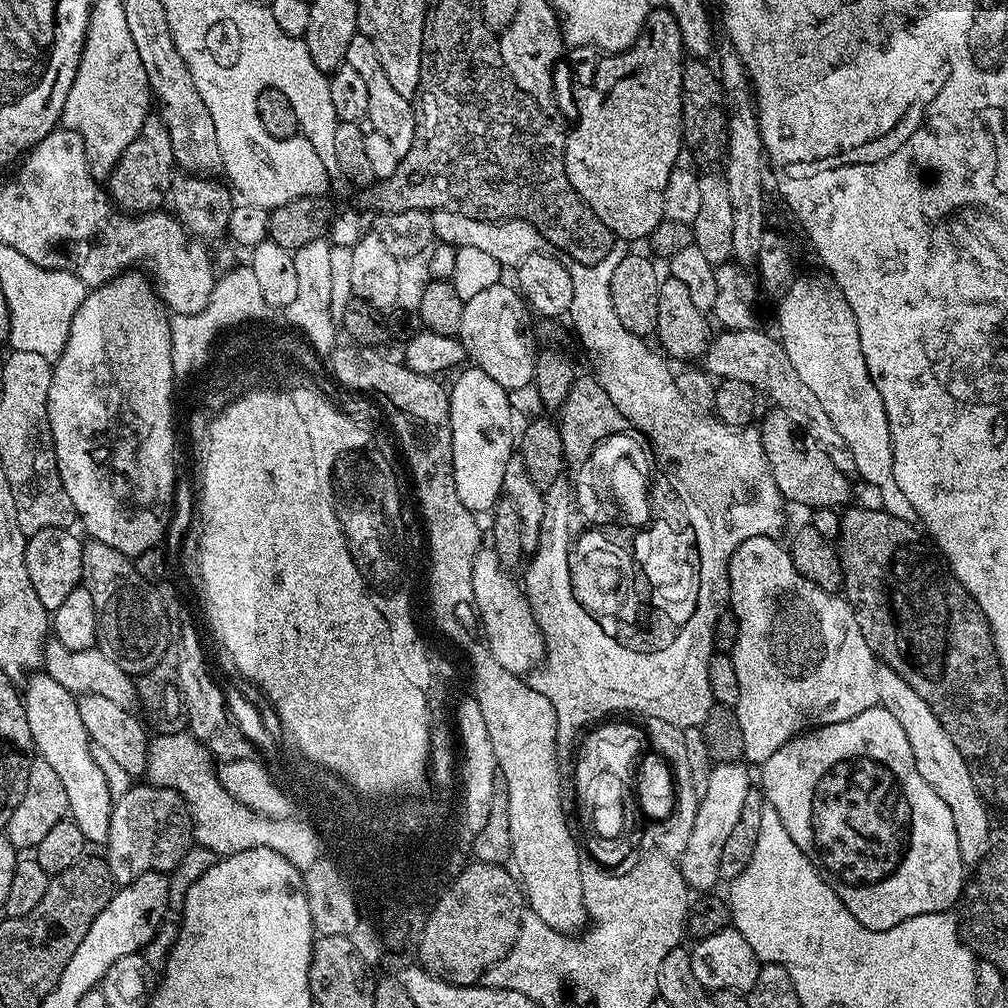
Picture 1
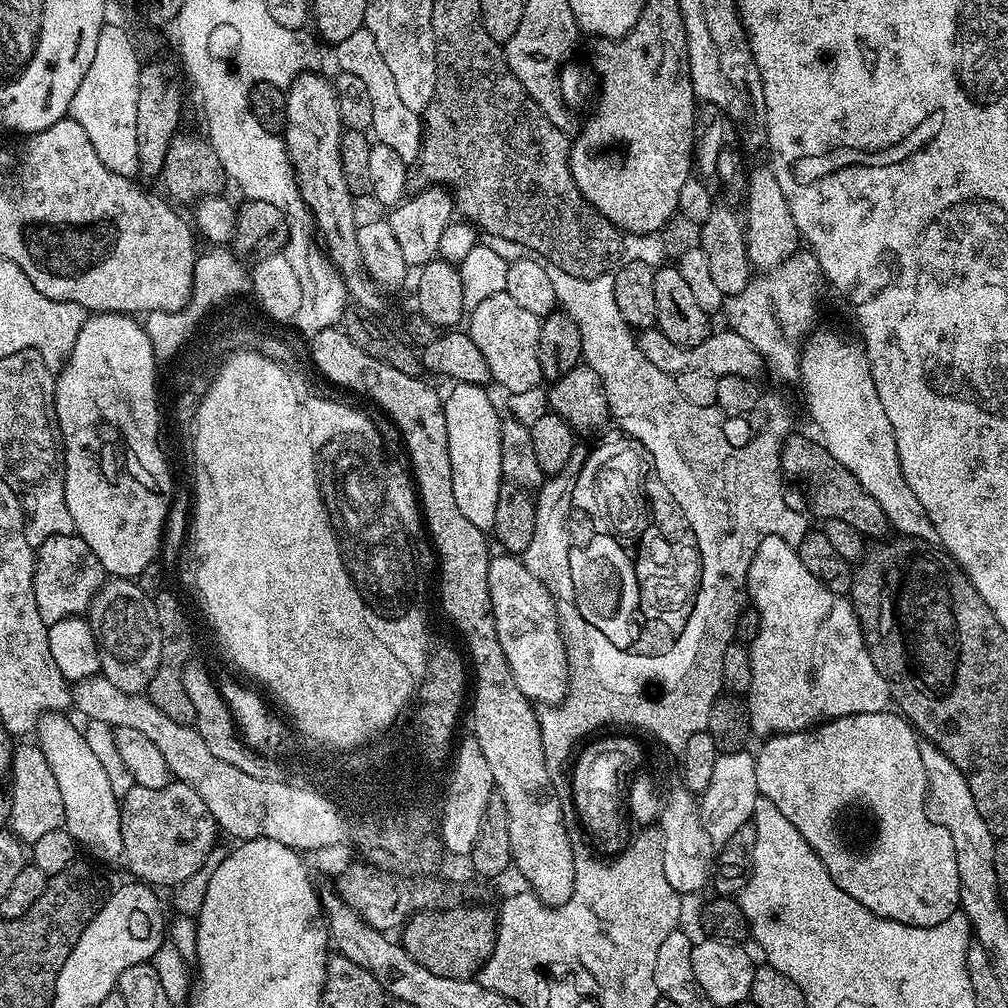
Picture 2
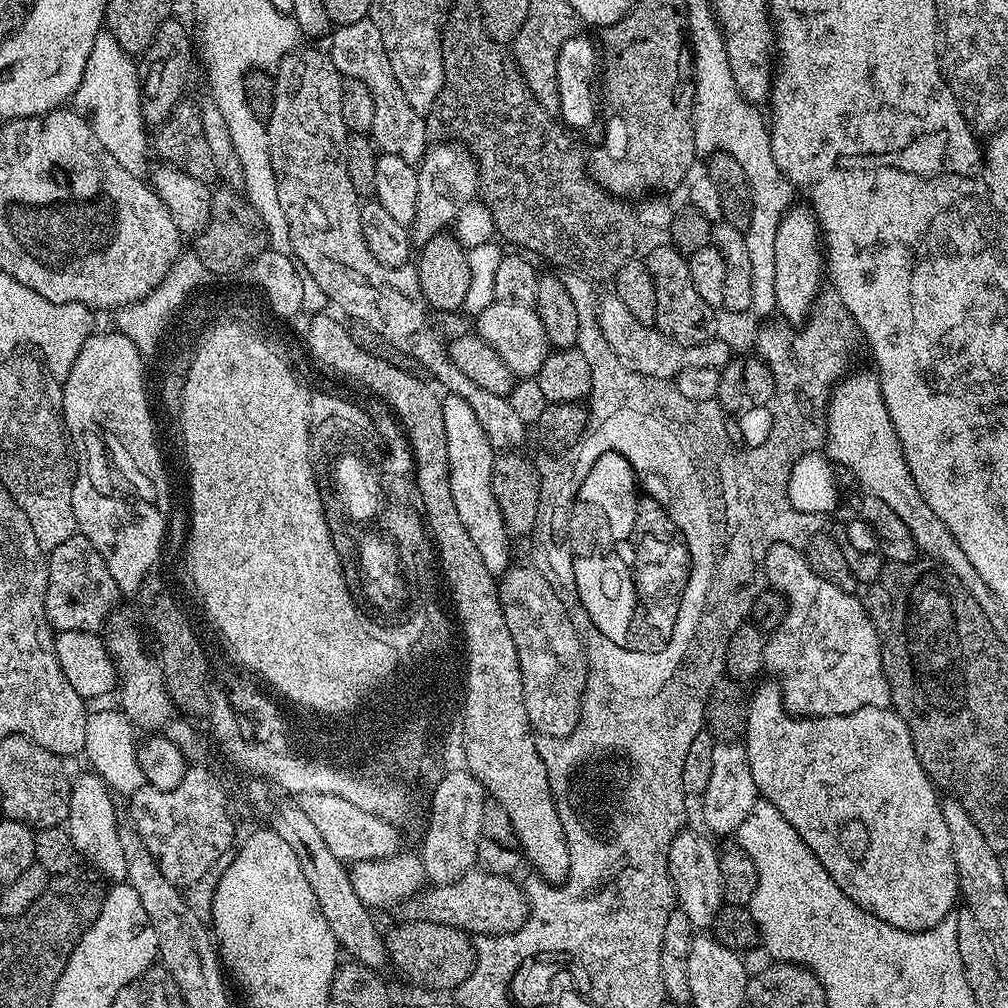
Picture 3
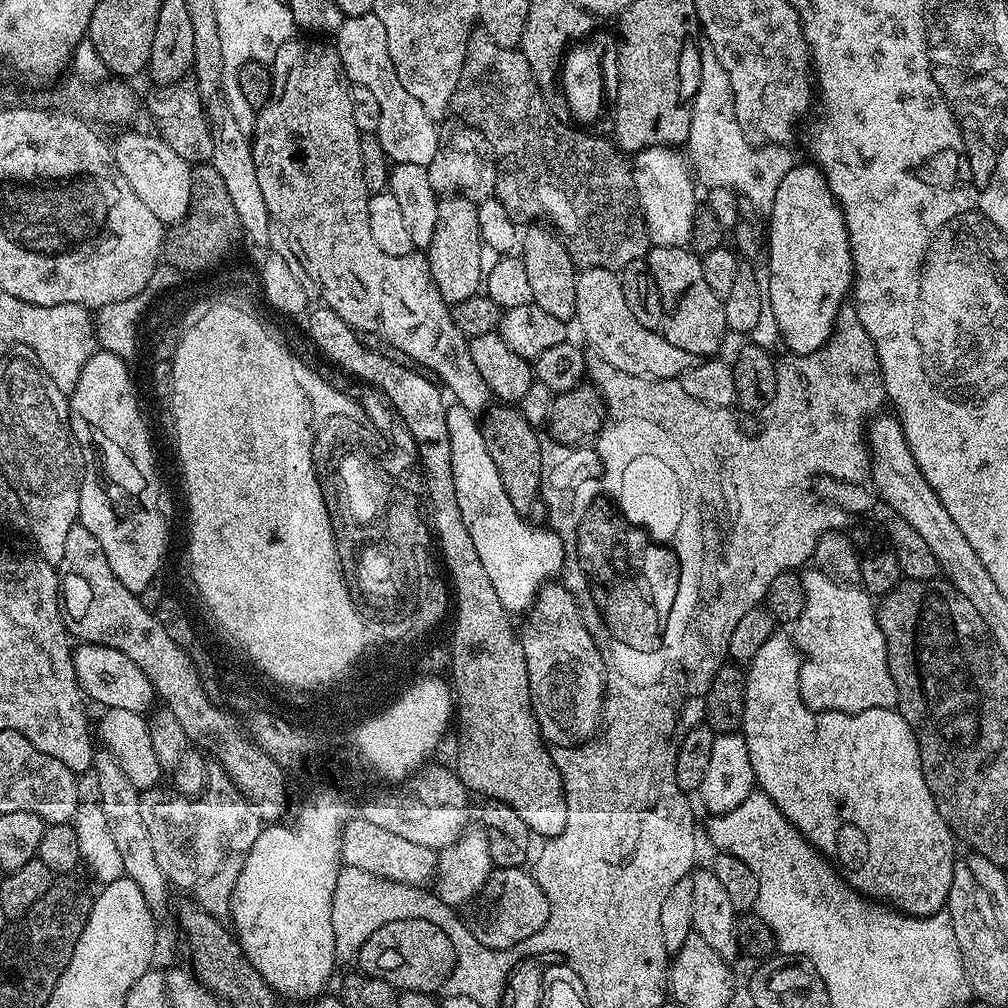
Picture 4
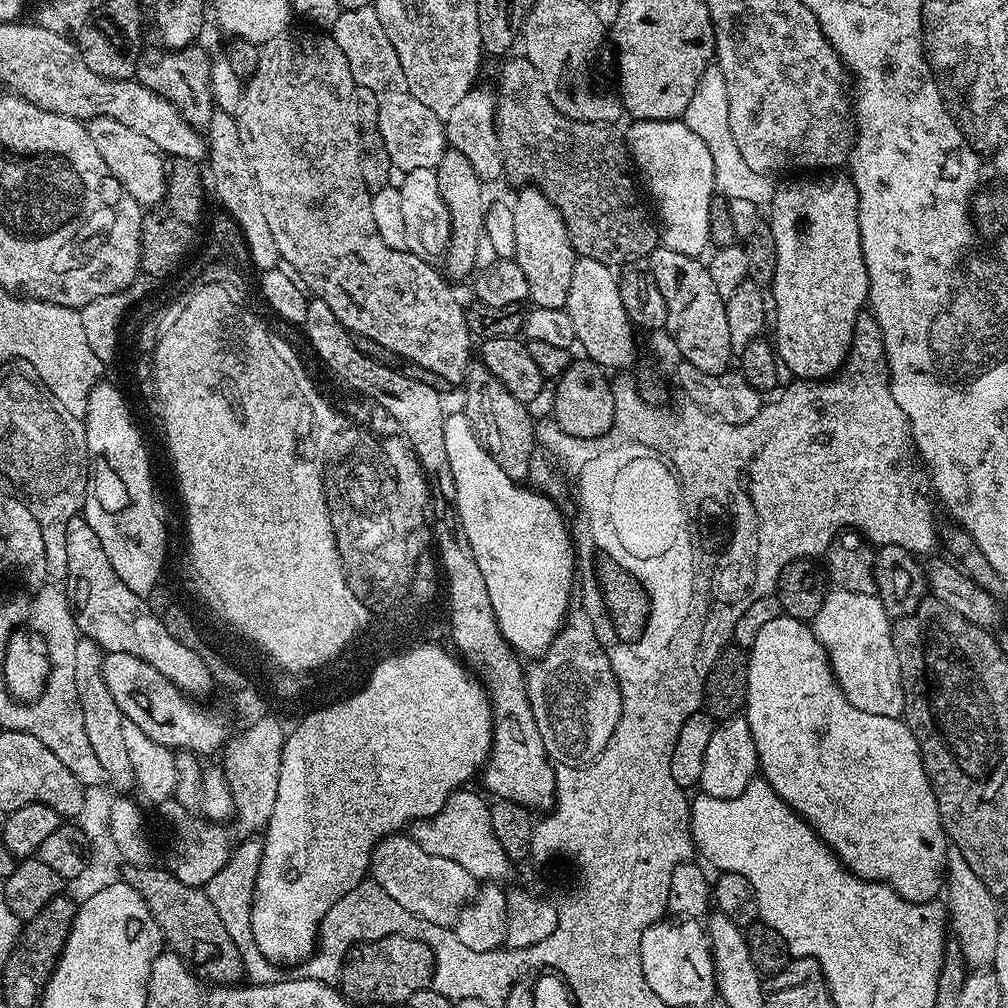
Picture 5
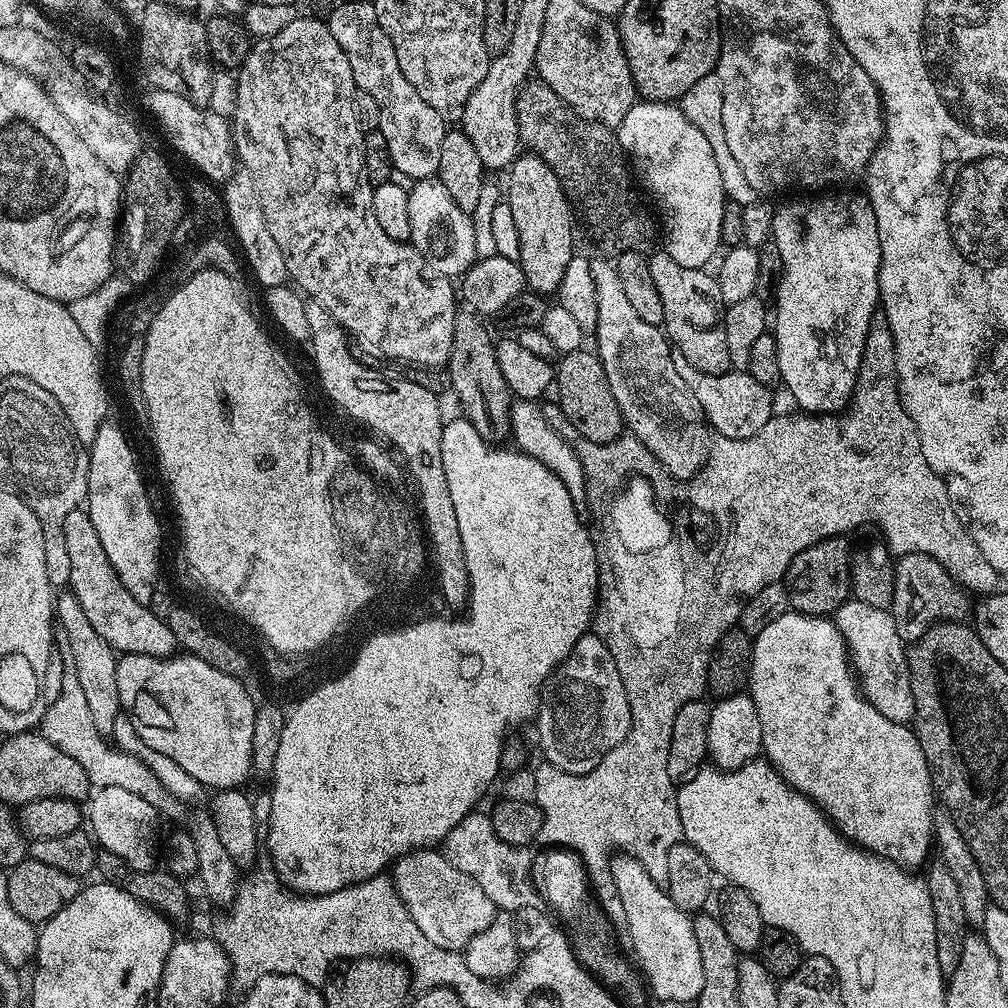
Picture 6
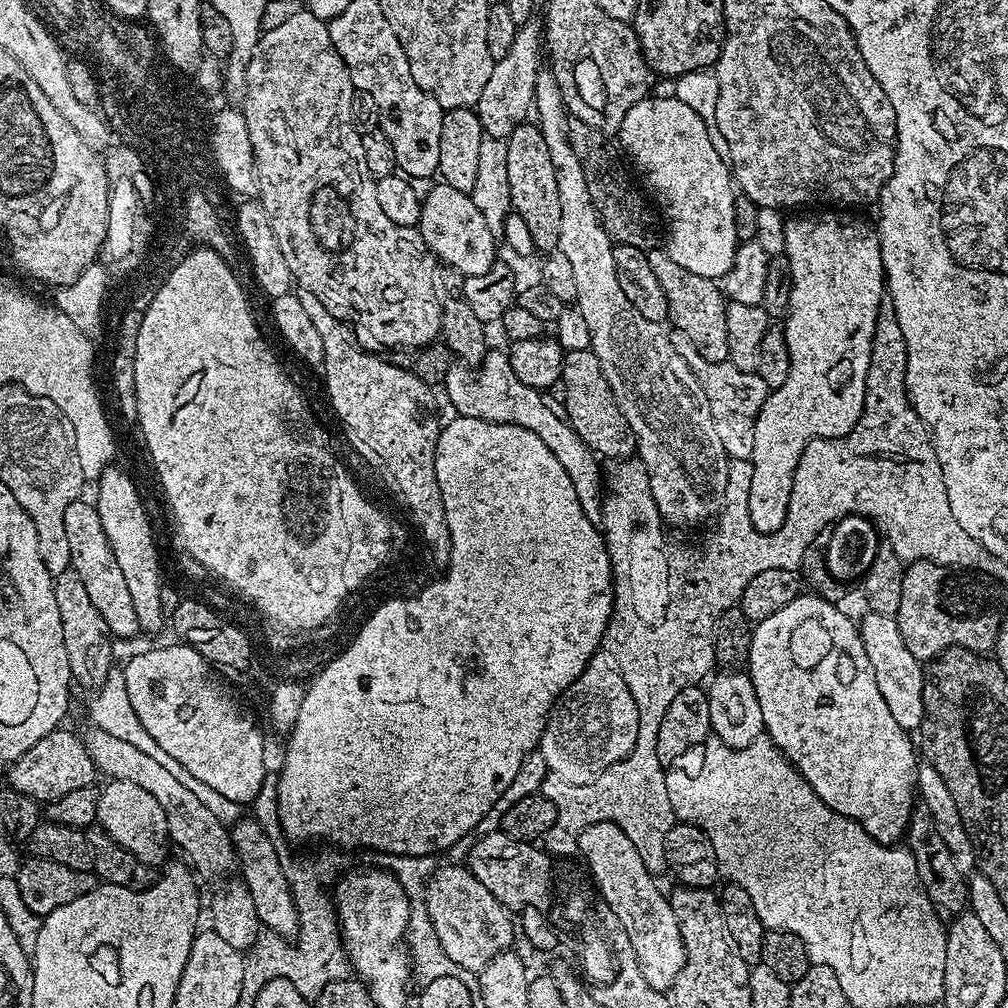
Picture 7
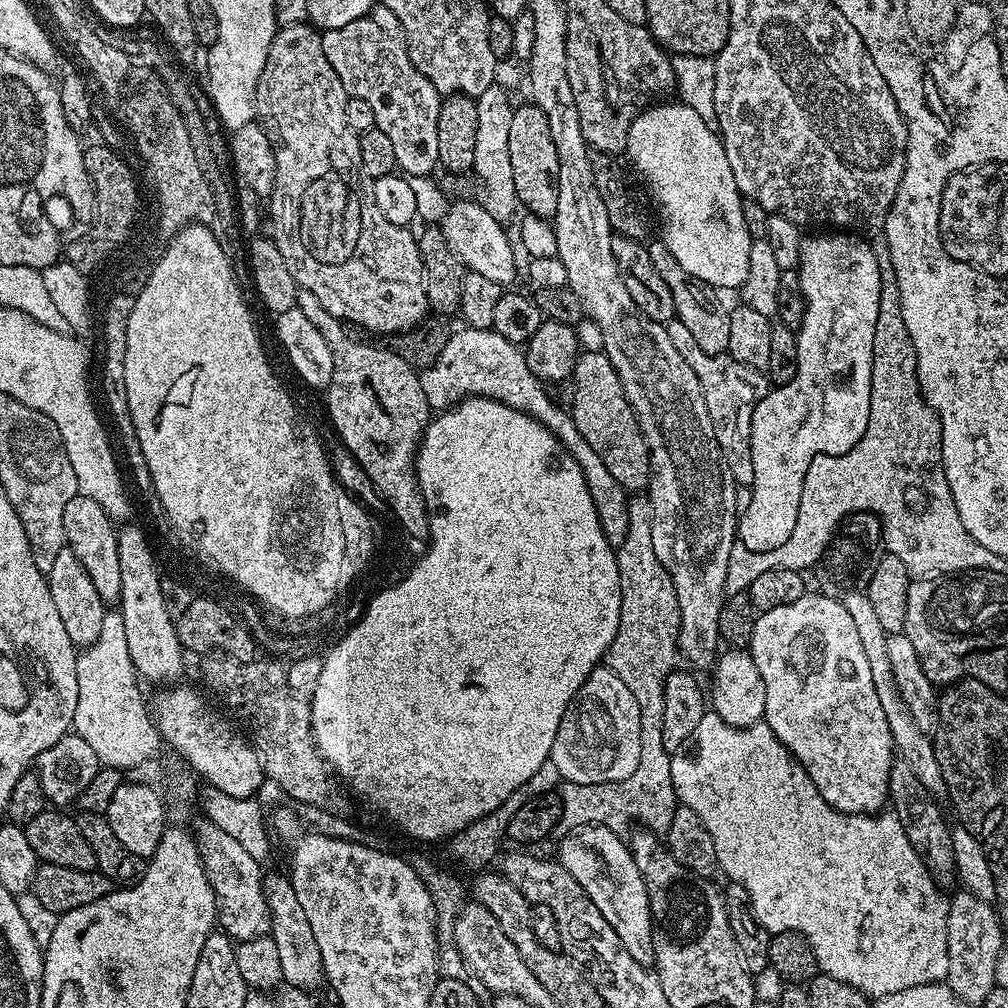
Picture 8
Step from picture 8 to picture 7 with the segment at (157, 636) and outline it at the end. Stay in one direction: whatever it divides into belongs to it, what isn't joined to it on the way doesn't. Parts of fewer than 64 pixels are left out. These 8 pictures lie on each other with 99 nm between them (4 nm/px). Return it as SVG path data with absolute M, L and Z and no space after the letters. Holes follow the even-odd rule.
M119 473L103 476L101 481L94 484L94 503L98 518L102 520L102 530L110 542L110 550L114 552L114 559L120 569L124 568L126 586L134 601L134 614L138 614L140 632L160 634L165 629L160 625L160 596L156 596L156 552L152 548L153 537L149 536L153 517L144 509L144 500L134 480L131 475L119 476Z

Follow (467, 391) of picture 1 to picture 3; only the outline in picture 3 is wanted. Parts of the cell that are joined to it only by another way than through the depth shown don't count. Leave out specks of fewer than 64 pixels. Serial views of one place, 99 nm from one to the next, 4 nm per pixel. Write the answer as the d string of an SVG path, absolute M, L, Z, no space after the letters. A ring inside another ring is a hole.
M449 395L442 403L442 422L446 422L446 442L450 458L450 494L454 494L454 506L462 518L462 526L474 538L478 554L486 566L503 574L508 571L508 560L512 552L508 549L510 537L508 527L502 518L502 510L496 501L492 485L492 462L494 449L488 442L488 436L476 417L476 412L461 396Z

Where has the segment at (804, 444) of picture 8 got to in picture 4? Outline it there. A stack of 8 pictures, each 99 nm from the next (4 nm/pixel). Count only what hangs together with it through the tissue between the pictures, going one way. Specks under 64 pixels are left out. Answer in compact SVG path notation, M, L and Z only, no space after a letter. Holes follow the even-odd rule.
M793 163L786 178L782 178L770 209L772 217L766 220L766 261L768 272L772 275L768 284L766 280L766 299L770 306L774 306L774 322L778 322L783 347L789 353L798 355L810 355L827 345L836 331L840 307L849 299L854 288L852 251L844 212L826 182L824 171L815 163L807 163Z

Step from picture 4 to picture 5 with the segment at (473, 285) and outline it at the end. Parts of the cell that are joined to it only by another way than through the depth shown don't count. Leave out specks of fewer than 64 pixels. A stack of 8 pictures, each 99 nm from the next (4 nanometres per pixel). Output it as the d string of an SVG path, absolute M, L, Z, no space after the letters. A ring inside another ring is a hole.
M449 147L442 154L442 162L438 162L435 170L442 202L446 202L446 210L450 210L450 242L442 257L442 272L449 281L457 282L468 275L471 277L477 271L474 257L478 251L478 238L484 234L485 185L470 166L470 160L457 148Z

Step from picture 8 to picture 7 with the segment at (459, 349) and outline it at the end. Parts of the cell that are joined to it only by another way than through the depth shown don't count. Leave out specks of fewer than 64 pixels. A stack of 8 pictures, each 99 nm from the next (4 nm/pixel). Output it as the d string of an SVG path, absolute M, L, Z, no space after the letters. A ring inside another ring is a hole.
M489 351L483 362L472 374L471 367L456 366L449 371L448 379L444 381L443 391L448 391L448 400L457 409L459 415L486 420L490 424L513 424L519 428L530 430L530 434L536 434L546 447L562 462L566 469L566 475L574 486L574 494L578 494L578 502L582 506L582 514L590 518L594 525L603 525L604 510L604 476L602 464L595 452L578 438L578 434L567 419L551 408L544 401L545 393L538 388L526 386L524 382L518 382L518 374L514 374L514 366L510 366L507 351Z

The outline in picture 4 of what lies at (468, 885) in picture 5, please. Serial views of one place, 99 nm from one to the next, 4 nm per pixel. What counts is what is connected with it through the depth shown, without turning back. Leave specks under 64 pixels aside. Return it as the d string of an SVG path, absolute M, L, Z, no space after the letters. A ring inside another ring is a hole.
M363 818L349 819L344 826L344 836L340 839L340 855L344 864L358 866L366 874L374 874L383 880L392 880L395 884L421 886L433 879L436 874L437 853L426 846L417 846L399 834L390 834L390 830L381 830L374 822Z

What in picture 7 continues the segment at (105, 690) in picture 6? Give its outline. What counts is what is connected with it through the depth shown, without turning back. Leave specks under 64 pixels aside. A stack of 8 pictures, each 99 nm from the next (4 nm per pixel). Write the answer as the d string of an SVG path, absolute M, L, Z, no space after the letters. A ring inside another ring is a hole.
M71 570L63 572L52 581L54 598L58 602L58 615L62 618L62 642L66 646L66 658L70 662L72 679L84 688L99 690L108 681L108 675L114 671L112 664L112 643L114 637L108 631L106 622L86 594L86 586L82 586L82 578Z

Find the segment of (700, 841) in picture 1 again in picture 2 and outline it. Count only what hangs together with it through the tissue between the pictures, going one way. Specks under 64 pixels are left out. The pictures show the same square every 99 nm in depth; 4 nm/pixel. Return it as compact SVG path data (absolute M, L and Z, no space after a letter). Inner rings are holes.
M748 750L739 752L720 752L714 762L714 774L710 786L699 797L700 821L704 824L706 834L710 834L713 845L719 846L738 830L738 826L749 823L752 813L756 811L756 801L760 796L756 781L756 757Z

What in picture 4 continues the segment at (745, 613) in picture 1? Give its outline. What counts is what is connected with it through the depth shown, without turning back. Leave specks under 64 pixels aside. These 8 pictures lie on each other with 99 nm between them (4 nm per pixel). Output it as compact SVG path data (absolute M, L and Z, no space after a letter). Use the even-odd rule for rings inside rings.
M815 570L803 573L802 579L806 590L806 606L798 621L800 633L795 633L794 643L803 656L798 679L806 706L815 712L861 712L875 708L896 708L898 690L890 674L888 643L878 626L877 605L873 597L863 587L839 584Z

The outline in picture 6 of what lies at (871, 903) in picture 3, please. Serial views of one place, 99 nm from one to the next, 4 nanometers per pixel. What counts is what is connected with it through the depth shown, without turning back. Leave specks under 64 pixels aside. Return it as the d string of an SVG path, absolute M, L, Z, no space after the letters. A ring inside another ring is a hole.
M789 610L786 614L782 614L782 618L770 622L770 626L766 626L766 630L762 630L754 638L750 695L758 710L758 722L762 722L762 742L764 743L762 752L768 763L776 769L776 773L792 788L797 788L802 796L807 796L835 824L840 834L847 840L851 840L857 848L872 852L875 856L881 856L883 860L894 862L902 869L916 870L916 867L927 858L928 851L933 851L934 848L932 835L934 789L926 754L922 754L922 746L918 742L915 731L909 725L890 722L890 718L882 718L882 714L878 714L878 710L874 710L874 706L870 706L870 702L864 699L850 667L848 648L844 645L842 634L836 628L835 623L823 616L803 616L795 610Z

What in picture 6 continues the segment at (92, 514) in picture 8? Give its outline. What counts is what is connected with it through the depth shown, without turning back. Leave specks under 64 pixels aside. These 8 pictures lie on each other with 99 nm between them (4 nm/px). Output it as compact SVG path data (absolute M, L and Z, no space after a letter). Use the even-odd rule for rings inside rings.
M83 507L70 510L66 523L62 525L62 534L66 534L66 547L70 554L70 591L78 598L78 606L82 606L86 618L90 618L90 626L94 626L94 630L98 630L98 634L102 634L117 653L146 654L154 658L176 656L178 645L174 634L153 620L134 594L122 586L118 574L114 574L114 566L110 566L110 558L106 558L98 530L94 530L94 522L90 522Z

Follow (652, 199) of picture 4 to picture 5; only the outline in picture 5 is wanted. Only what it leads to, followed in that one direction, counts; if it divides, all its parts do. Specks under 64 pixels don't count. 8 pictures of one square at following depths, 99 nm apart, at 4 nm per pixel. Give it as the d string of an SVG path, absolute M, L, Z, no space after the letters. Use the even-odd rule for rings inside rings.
M683 119L638 120L631 126L633 128L626 132L626 143L639 175L642 180L644 175L644 180L660 207L658 227L663 247L678 250L678 254L699 257L700 251L710 244L710 202L718 192L718 169L714 166L714 158L710 158L710 146L706 146L706 142L698 138L698 134L690 126L686 126Z

